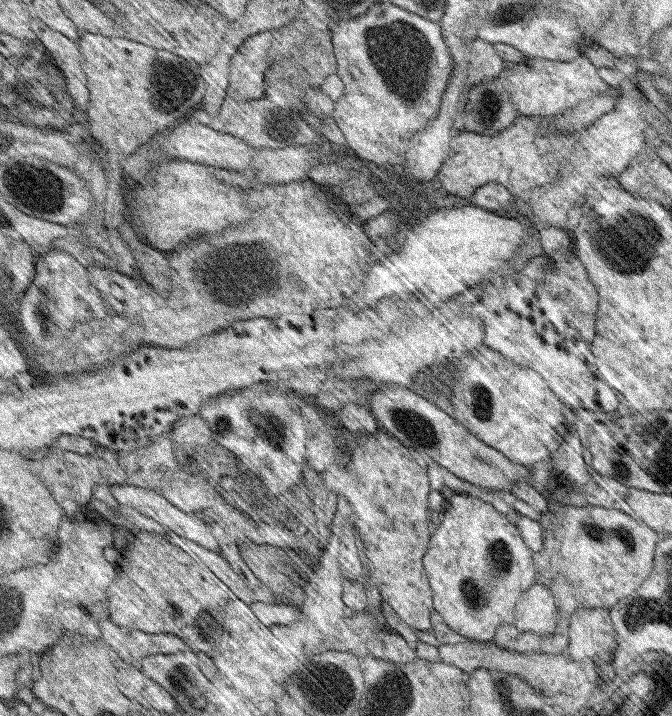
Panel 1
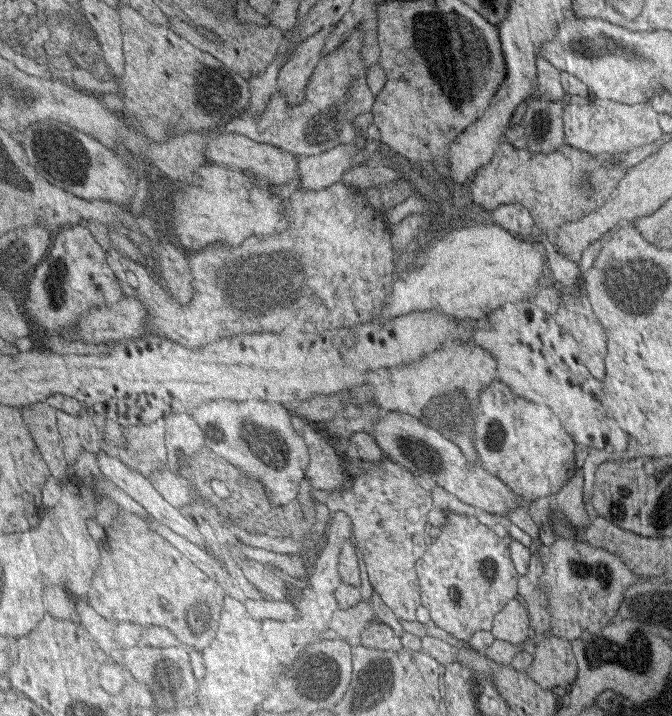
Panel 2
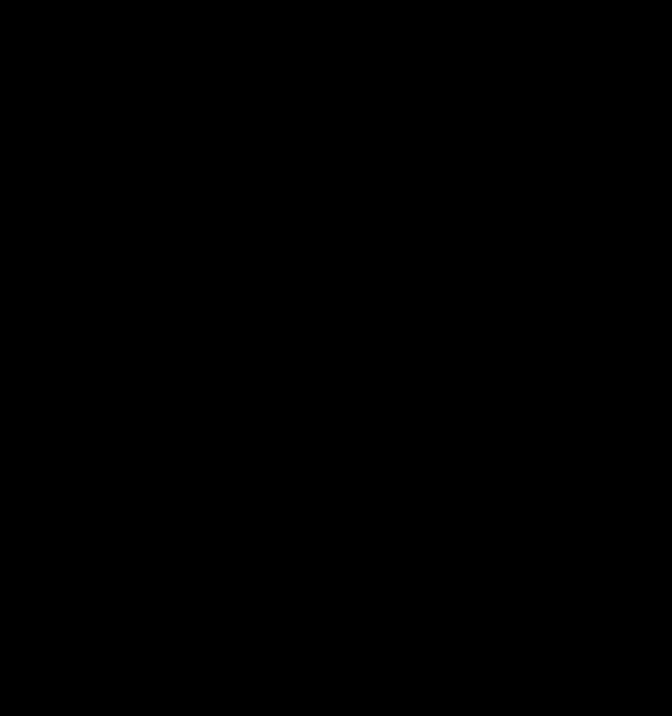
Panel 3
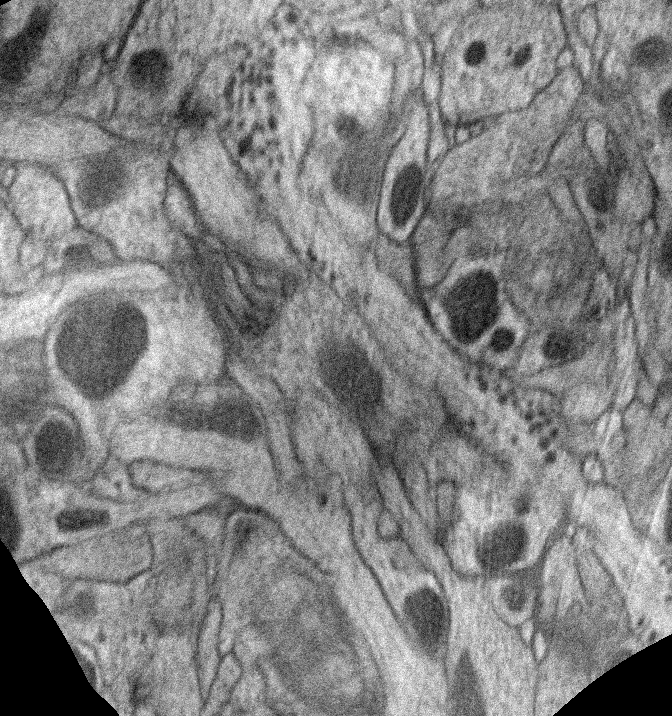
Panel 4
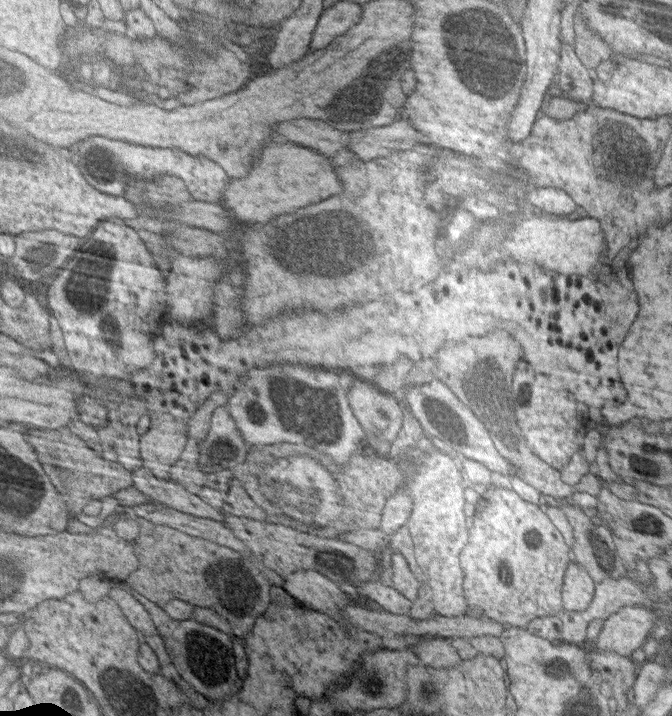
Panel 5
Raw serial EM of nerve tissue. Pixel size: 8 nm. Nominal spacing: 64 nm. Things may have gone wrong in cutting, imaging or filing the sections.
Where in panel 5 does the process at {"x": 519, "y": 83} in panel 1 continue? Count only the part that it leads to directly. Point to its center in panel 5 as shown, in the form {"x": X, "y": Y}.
{"x": 648, "y": 91}

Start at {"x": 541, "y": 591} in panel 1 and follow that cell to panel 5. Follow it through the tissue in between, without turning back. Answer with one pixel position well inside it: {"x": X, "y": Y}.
{"x": 579, "y": 588}

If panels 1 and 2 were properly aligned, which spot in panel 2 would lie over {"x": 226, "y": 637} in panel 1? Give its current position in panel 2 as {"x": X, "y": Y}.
{"x": 214, "y": 631}

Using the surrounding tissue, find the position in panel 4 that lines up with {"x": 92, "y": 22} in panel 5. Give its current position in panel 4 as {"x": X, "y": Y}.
{"x": 285, "y": 692}

